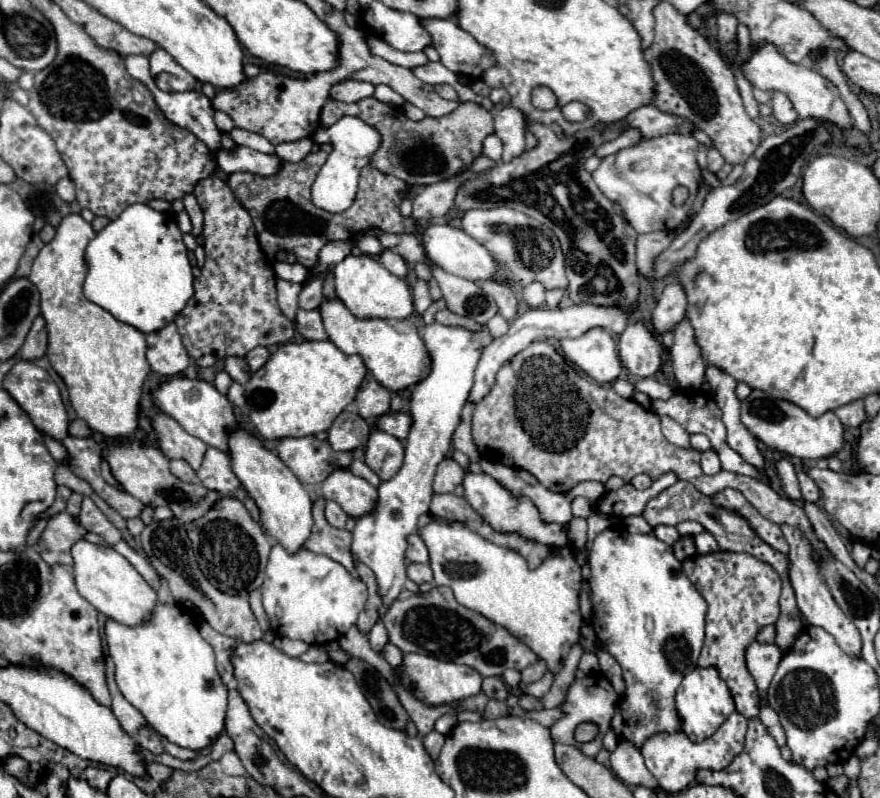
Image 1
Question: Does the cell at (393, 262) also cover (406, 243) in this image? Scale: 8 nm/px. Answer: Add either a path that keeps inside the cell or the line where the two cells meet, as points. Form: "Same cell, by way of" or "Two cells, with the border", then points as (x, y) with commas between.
Two cells, with the border (384, 249), (389, 249), (395, 252), (395, 254), (399, 254), (399, 256), (401, 256), (401, 258), (403, 258), (405, 262), (408, 262), (410, 266)

